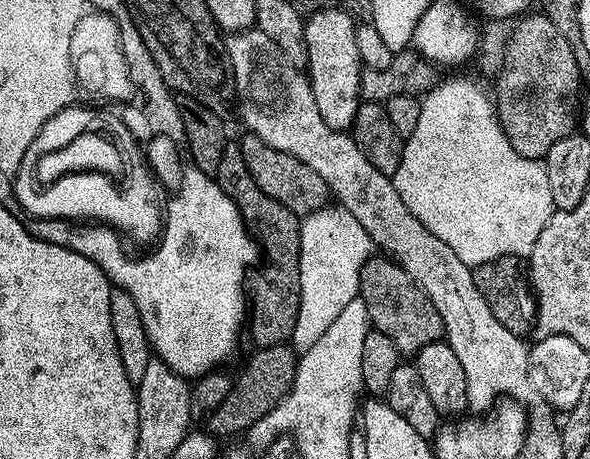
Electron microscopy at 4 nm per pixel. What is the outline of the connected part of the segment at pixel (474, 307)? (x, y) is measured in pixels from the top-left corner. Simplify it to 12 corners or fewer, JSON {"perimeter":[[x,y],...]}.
{"perimeter":[[225,38],[246,131],[313,168],[435,304],[469,410],[542,405],[529,346],[403,204],[306,71]]}

